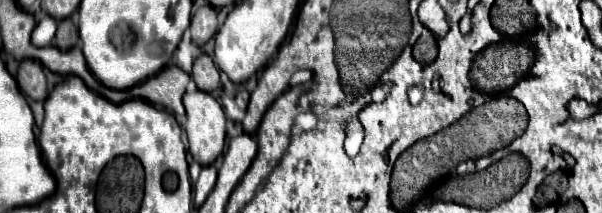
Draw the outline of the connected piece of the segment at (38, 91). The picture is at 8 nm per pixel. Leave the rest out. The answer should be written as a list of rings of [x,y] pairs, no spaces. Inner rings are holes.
[[[26,58],[20,62],[16,82],[26,96],[30,96],[34,100],[46,98],[46,76],[42,70],[42,64],[38,64],[36,60]]]

